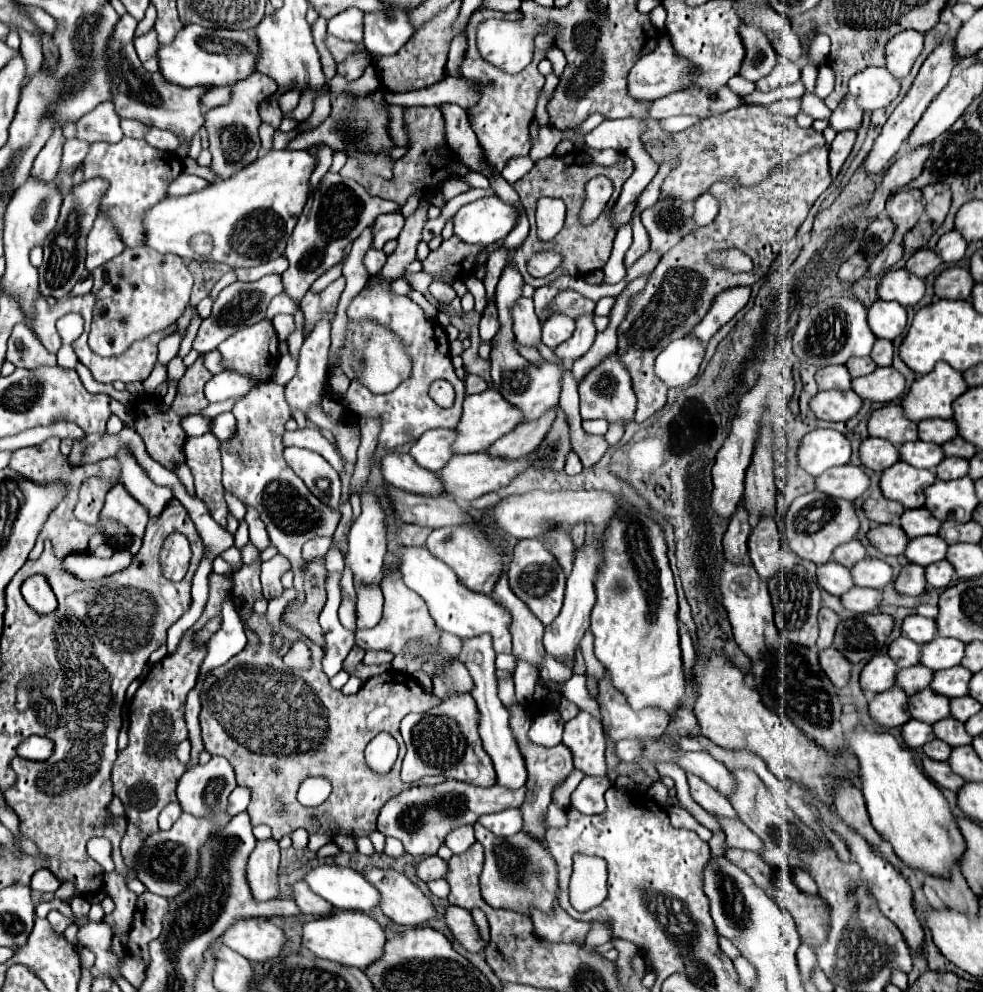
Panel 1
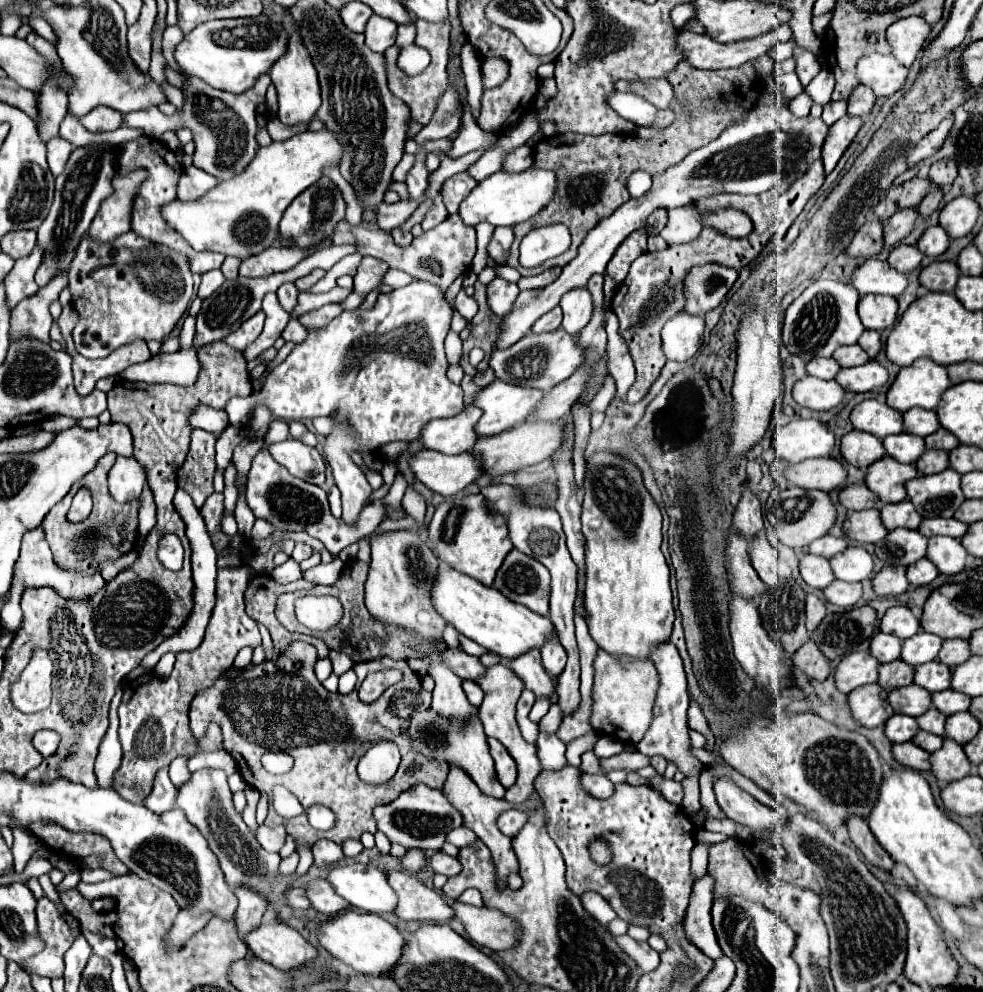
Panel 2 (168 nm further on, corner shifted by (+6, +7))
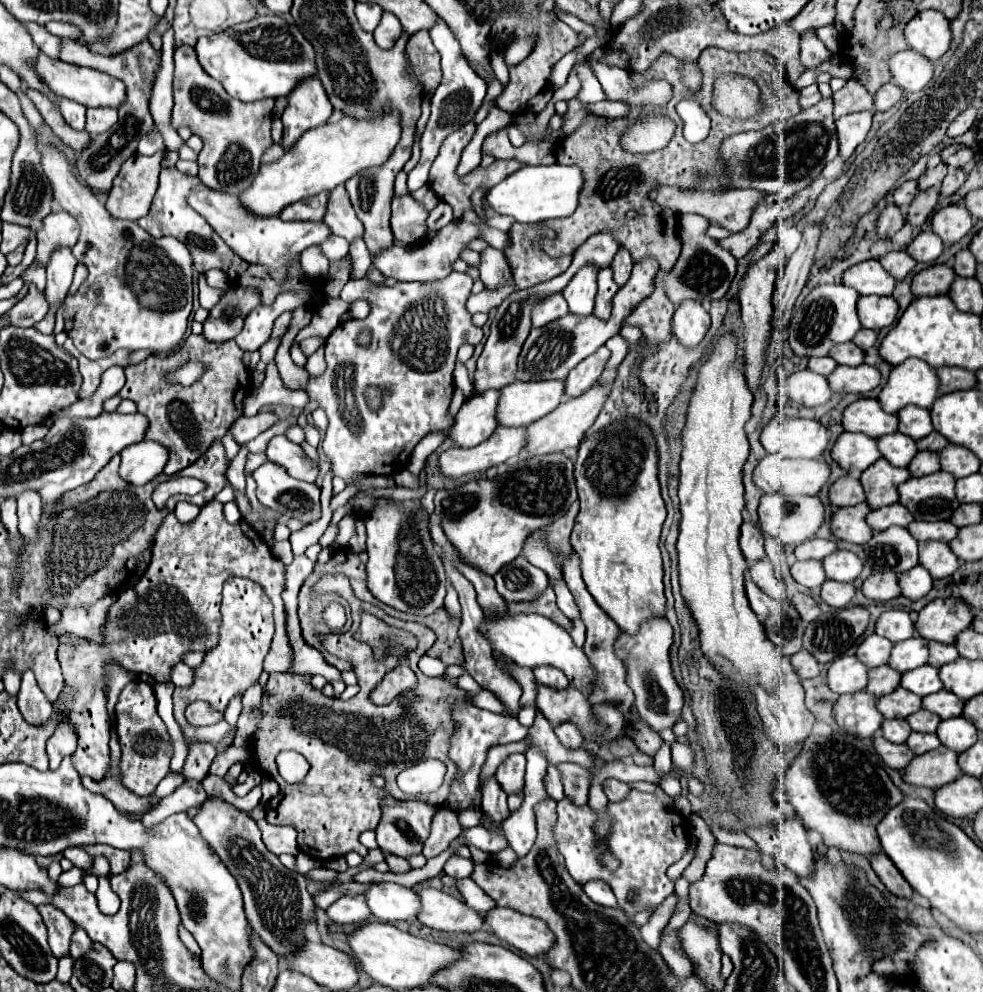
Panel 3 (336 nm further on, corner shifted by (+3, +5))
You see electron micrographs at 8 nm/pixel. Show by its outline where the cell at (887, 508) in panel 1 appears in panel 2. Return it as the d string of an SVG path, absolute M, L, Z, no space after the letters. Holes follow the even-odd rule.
M852 484L840 492L840 502L848 510L868 510L878 508L880 498L866 484Z

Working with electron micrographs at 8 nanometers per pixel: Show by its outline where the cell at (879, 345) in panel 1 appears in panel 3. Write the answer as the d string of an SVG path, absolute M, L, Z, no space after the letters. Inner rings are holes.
M861 328L859 334L855 334L855 338L853 338L853 342L861 350L869 350L875 344L875 340L877 340L877 332L875 330L865 330L865 328Z

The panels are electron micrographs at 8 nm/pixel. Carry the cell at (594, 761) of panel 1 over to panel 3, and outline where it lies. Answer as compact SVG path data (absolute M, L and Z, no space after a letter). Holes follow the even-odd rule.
M551 582L551 586L553 586L553 590L555 590L559 610L561 610L567 618L571 618L571 620L573 620L573 618L579 618L579 610L577 610L577 606L575 606L575 602L573 602L573 596L571 596L571 592L567 590L565 582Z

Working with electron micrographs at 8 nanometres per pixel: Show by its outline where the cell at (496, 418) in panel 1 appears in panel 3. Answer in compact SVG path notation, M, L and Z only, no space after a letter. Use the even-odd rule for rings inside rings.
M563 380L513 382L501 390L497 420L501 426L529 426L561 404Z

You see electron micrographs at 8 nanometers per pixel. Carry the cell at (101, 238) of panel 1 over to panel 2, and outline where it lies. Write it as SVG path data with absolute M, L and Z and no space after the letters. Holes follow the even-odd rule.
M136 170L128 176L114 176L114 192L102 200L96 218L90 224L88 236L96 242L112 242L130 230L130 210L138 184L146 178L144 170Z

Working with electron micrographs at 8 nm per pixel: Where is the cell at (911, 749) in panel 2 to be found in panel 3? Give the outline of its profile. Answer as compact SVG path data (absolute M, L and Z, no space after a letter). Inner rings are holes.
M873 738L873 748L883 758L883 762L895 770L905 768L907 762L911 762L911 758L915 756L905 744L893 744L885 738Z

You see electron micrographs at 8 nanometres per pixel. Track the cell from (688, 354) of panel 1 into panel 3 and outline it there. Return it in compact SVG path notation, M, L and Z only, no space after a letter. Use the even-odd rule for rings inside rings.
M681 302L673 316L673 334L683 346L697 346L709 328L709 312L701 302Z

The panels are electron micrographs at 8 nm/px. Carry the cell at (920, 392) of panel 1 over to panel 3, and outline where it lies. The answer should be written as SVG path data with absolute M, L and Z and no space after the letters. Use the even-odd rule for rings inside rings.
M909 358L907 362L891 368L889 380L879 392L877 400L883 406L883 410L897 414L907 404L931 408L937 396L939 378L935 370L919 358Z

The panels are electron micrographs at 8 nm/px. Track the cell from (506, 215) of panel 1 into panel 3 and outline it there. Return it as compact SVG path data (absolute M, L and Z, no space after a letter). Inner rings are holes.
M523 166L523 170L507 176L503 182L487 192L487 206L491 212L513 216L517 222L535 224L551 218L571 216L579 206L581 188L583 172L577 166Z

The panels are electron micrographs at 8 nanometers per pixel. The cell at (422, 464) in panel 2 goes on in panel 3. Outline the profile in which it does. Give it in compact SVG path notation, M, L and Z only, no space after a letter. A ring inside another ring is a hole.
M497 426L495 434L473 448L449 448L441 454L439 466L443 476L459 478L465 474L485 472L491 466L503 464L517 456L525 446L525 426L507 428Z

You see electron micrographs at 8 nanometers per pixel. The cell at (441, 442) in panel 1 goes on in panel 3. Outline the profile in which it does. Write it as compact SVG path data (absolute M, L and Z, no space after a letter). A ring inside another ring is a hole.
M487 390L483 394L473 394L469 400L463 402L457 422L451 430L451 438L461 448L473 448L487 440L497 428L497 402L499 390Z

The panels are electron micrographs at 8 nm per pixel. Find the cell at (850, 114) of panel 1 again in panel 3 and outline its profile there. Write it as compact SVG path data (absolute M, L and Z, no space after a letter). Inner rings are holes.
M885 84L885 86L881 86L879 92L875 94L875 108L873 108L873 110L885 112L885 110L893 108L903 96L905 96L905 92L899 90L899 86L895 86L895 84Z

